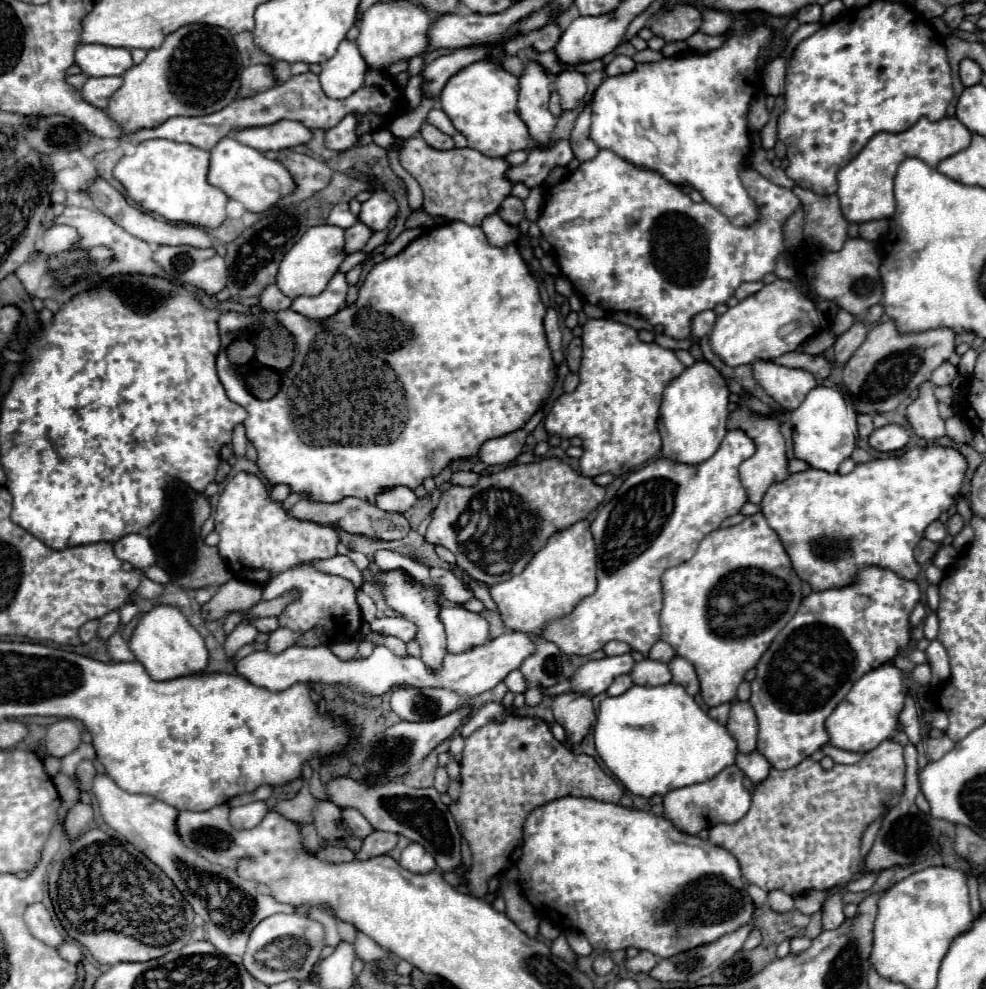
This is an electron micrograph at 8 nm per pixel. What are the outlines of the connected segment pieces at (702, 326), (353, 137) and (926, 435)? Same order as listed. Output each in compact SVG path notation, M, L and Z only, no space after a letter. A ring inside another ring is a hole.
M704 310L696 314L696 318L692 318L692 336L704 338L712 330L714 322L716 322L716 314L712 310Z
M356 112L344 116L334 128L326 130L324 146L330 150L338 150L338 152L352 148L358 140L358 132L356 132L358 122L360 122L360 114L356 114Z
M934 384L920 386L920 396L908 408L908 424L916 436L924 440L936 440L946 436L944 420L938 416L938 400L934 396Z

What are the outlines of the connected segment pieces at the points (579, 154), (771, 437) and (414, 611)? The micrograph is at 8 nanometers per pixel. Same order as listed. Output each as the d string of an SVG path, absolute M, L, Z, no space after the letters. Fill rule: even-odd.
M588 102L584 106L584 110L578 114L572 136L570 136L570 144L572 144L572 152L580 162L592 160L598 154L598 146L590 140L588 132L590 132L590 114L592 114L592 102Z
M744 390L740 396L740 402L738 402L738 408L734 412L730 412L730 416L728 416L728 430L734 430L734 428L740 430L742 428L748 434L748 438L752 438L752 442L756 444L756 452L740 464L740 480L746 488L748 502L758 504L762 500L764 492L768 490L768 486L772 486L776 480L788 478L786 446L784 446L784 436L780 432L780 426L788 420L788 414L786 412L758 414L752 408L748 408L748 398L750 398L750 392Z
M390 570L390 572L382 572L380 576L380 588L386 592L386 600L388 604L400 612L402 616L414 620L418 624L418 636L416 640L420 642L422 646L422 662L426 666L432 666L432 670L440 670L440 662L444 660L444 654L448 652L446 650L446 634L444 634L444 626L438 622L438 604L436 604L436 596L440 594L438 588L422 588L420 584L408 584L406 582L406 576L400 572L400 570Z

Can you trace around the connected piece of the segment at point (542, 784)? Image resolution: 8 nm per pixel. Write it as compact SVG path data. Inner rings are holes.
M508 716L502 722L488 722L480 730L476 730L470 738L464 740L464 754L462 754L462 782L460 782L460 798L458 802L452 802L450 812L458 822L458 828L462 836L468 840L474 864L466 872L466 886L470 888L472 896L484 898L488 892L488 880L512 866L512 856L522 846L522 826L526 816L538 808L544 806L556 798L564 796L584 796L594 798L600 802L614 802L618 804L622 798L622 788L616 784L616 780L606 774L592 756L576 754L562 742L558 742L552 736L552 730L546 722L536 722L534 718L522 718L522 716Z

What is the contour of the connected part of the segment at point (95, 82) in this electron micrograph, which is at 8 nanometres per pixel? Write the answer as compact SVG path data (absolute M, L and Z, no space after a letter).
M108 76L108 78L88 78L82 86L82 96L86 102L90 102L96 108L106 108L110 102L110 96L122 86L120 76Z

